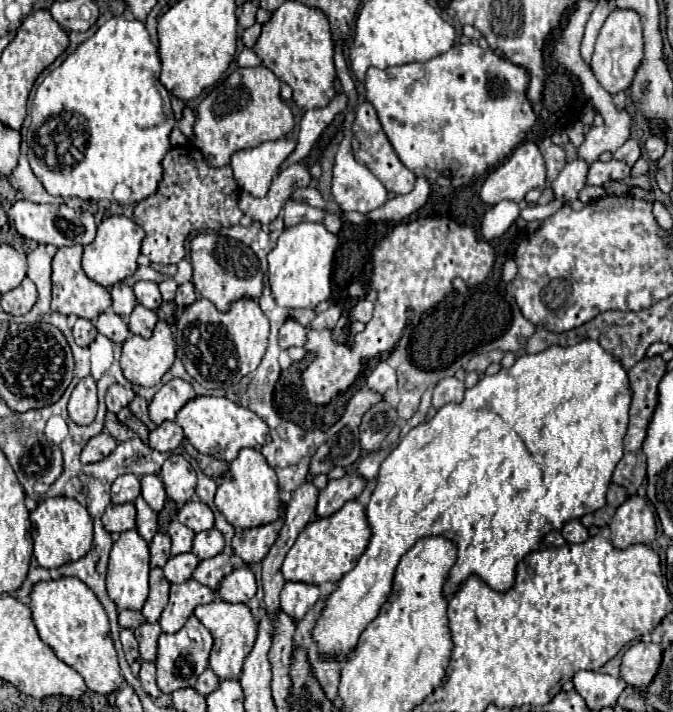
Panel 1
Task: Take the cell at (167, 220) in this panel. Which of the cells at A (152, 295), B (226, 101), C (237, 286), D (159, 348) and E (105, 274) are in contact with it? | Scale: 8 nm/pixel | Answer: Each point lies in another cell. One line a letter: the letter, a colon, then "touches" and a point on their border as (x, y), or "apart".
A: apart
B: touches (206, 159)
C: touches (205, 231)
D: apart
E: touches (143, 231)

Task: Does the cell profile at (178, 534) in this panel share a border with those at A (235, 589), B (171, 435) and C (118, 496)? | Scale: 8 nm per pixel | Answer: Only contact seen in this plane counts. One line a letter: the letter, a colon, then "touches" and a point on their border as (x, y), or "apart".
A: apart
B: apart
C: apart

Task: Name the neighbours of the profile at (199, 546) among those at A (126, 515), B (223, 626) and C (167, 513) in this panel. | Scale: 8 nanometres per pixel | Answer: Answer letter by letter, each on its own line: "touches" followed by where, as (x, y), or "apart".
A: apart
B: apart
C: apart

